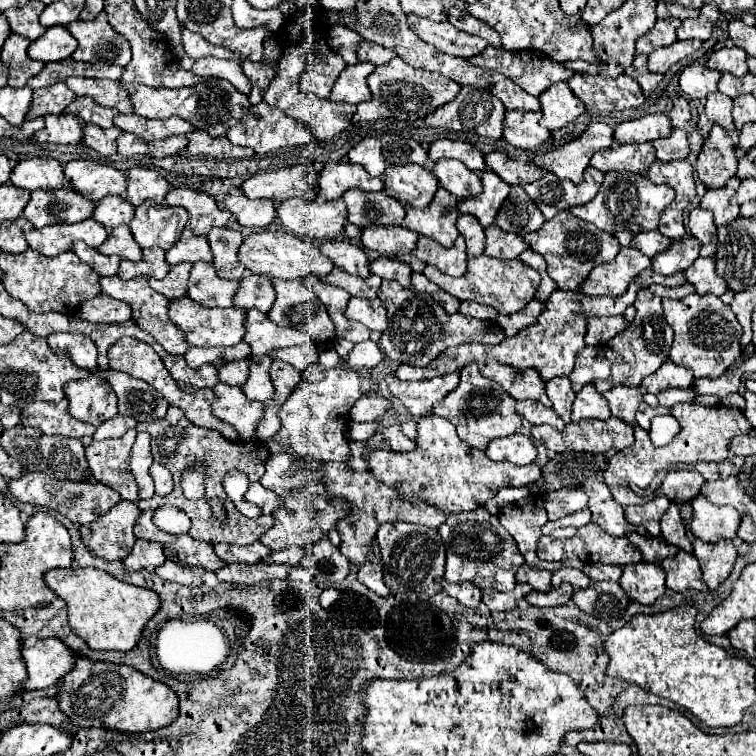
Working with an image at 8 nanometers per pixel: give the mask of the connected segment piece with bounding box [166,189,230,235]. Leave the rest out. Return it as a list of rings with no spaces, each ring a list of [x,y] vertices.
[[[172,189],[166,195],[168,205],[180,205],[188,211],[190,219],[186,223],[186,229],[190,229],[194,235],[208,235],[214,227],[224,227],[230,219],[230,211],[218,209],[214,197],[194,191],[194,189]]]

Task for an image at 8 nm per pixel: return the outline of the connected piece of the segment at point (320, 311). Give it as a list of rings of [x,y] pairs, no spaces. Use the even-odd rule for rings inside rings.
[[[292,279],[292,281],[274,281],[274,289],[276,289],[276,301],[268,313],[268,317],[282,327],[292,327],[292,329],[300,329],[304,333],[308,333],[308,337],[314,341],[316,347],[326,347],[334,341],[336,337],[336,327],[334,321],[330,319],[324,303],[320,303],[320,299],[316,297],[316,293],[302,281],[302,279]]]

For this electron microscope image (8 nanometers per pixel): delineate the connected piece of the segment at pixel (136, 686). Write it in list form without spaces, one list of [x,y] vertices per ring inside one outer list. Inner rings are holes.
[[[76,657],[70,673],[58,683],[58,707],[78,727],[102,727],[126,733],[144,733],[170,725],[178,717],[178,695],[144,673],[108,661]]]

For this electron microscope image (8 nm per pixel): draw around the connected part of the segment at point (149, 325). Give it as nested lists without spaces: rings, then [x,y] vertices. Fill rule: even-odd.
[[[118,275],[114,277],[102,277],[100,279],[100,287],[102,287],[102,293],[108,295],[108,297],[118,297],[122,301],[128,301],[128,305],[132,307],[134,311],[134,321],[146,331],[150,333],[170,355],[182,355],[186,353],[188,345],[184,343],[184,335],[182,331],[168,319],[168,299],[164,295],[160,295],[158,291],[154,291],[150,285],[148,285],[148,279],[146,277],[136,277],[136,279],[130,279],[130,281],[124,281],[120,279]]]

